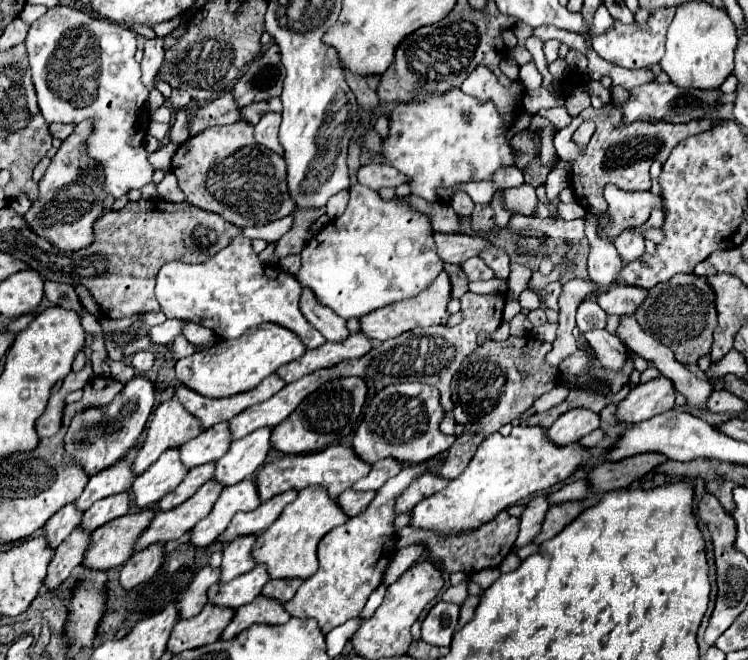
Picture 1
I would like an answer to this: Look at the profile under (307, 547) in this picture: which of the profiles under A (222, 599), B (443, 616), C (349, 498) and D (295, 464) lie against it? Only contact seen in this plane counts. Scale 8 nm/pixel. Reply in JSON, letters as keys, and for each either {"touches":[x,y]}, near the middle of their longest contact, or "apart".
{"A":{"touches":[265,569]},"B":"apart","C":{"touches":[340,508]},"D":{"touches":[321,487]}}

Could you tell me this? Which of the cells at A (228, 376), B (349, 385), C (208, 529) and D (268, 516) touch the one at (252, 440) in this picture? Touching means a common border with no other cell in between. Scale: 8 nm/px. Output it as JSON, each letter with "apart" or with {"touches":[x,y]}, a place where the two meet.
{"A":"apart","B":{"touches":[269,439]},"C":{"touches":[237,482]},"D":"apart"}

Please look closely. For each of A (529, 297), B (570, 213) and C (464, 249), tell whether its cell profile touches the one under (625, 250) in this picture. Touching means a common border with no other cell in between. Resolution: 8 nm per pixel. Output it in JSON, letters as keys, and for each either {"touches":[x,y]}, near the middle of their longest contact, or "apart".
{"A":"apart","B":"apart","C":"apart"}

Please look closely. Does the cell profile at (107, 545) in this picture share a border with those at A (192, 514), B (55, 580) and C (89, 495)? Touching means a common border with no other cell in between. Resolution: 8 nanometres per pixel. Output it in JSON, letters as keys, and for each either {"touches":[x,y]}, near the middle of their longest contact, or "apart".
{"A":{"touches":[142,531]},"B":{"touches":[85,549]},"C":"apart"}

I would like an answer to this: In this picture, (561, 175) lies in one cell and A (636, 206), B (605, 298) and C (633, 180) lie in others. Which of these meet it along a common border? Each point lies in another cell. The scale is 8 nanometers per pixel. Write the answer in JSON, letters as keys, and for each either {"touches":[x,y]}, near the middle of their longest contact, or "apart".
{"A":"apart","B":"apart","C":{"touches":[571,168]}}

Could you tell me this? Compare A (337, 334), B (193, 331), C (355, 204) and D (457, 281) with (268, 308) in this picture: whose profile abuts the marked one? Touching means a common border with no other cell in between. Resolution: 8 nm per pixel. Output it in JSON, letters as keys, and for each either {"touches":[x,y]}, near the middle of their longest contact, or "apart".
{"A":{"touches":[307,320]},"B":{"touches":[203,326]},"C":{"touches":[298,282]},"D":"apart"}

